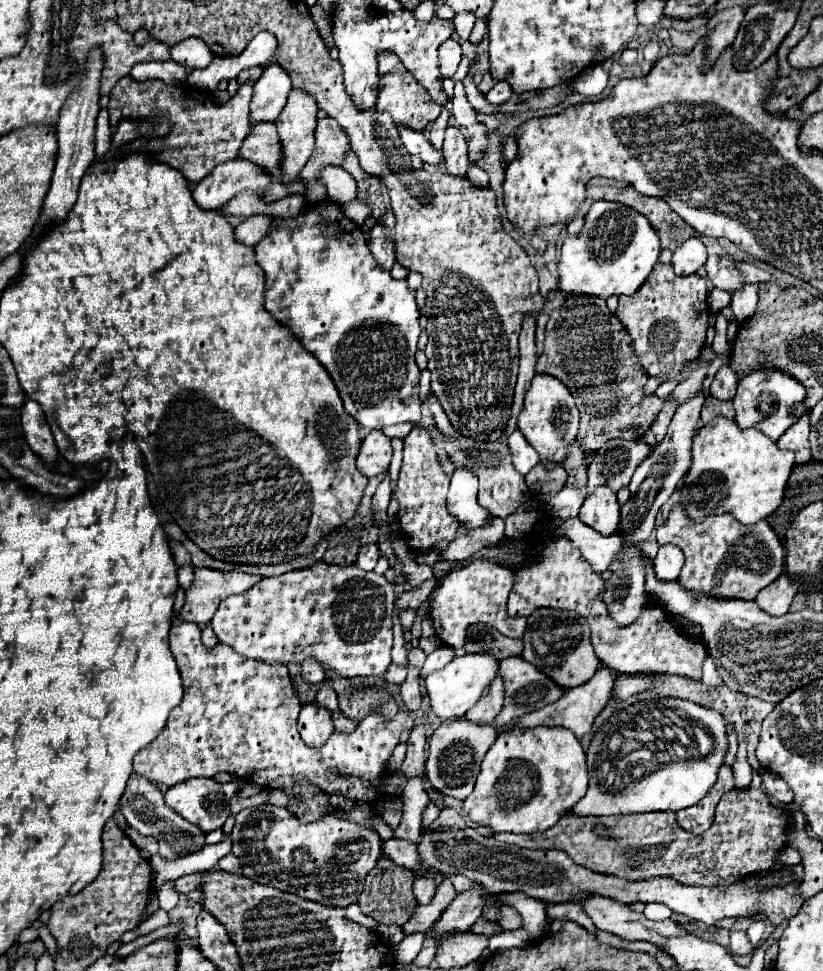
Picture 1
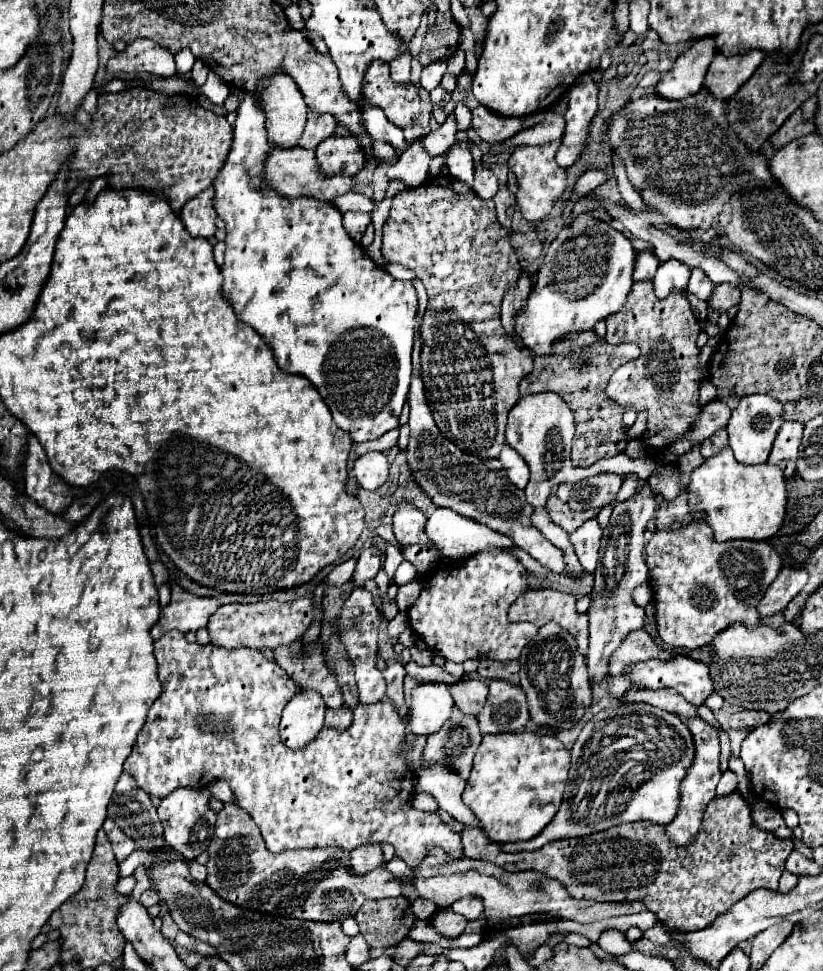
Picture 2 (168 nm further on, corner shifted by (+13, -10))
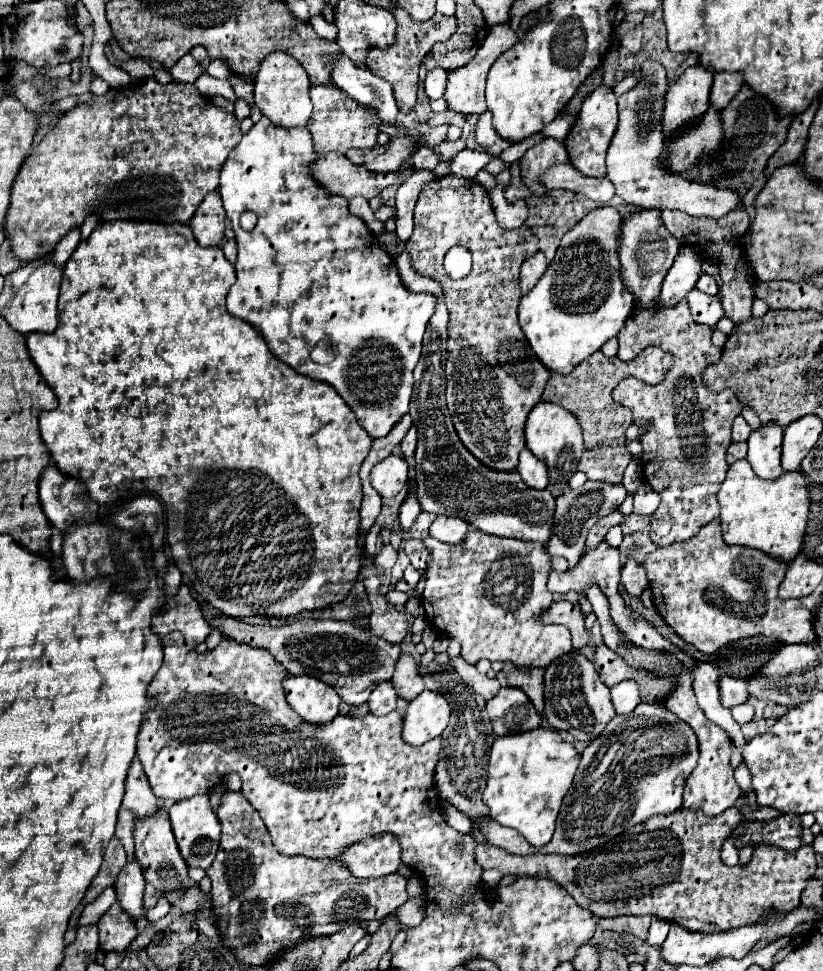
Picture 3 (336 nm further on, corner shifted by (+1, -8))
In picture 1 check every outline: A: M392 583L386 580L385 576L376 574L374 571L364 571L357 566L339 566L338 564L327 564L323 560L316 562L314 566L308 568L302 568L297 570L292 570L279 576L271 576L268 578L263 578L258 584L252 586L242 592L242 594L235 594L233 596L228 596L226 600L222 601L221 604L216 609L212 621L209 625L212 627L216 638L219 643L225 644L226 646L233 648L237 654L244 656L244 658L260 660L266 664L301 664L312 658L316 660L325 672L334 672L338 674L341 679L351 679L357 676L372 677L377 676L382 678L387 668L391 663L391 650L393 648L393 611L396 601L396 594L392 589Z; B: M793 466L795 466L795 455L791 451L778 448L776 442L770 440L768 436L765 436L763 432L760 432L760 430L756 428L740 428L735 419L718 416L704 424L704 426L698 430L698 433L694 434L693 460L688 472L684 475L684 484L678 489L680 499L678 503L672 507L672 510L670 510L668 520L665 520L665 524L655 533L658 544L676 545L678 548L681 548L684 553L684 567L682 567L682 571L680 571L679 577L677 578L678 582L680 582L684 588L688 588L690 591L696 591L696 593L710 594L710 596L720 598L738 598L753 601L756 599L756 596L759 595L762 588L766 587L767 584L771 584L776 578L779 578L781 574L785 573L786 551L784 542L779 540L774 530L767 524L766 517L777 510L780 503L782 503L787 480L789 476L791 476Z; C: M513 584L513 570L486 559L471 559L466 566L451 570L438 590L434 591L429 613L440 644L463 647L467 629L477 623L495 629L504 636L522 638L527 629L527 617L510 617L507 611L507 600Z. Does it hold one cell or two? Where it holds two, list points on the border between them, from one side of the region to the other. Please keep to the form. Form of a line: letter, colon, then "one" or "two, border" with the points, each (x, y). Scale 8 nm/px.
A: one
B: two, border (678, 501), (684, 514), (693, 522), (727, 512), (744, 524), (765, 519)
C: one

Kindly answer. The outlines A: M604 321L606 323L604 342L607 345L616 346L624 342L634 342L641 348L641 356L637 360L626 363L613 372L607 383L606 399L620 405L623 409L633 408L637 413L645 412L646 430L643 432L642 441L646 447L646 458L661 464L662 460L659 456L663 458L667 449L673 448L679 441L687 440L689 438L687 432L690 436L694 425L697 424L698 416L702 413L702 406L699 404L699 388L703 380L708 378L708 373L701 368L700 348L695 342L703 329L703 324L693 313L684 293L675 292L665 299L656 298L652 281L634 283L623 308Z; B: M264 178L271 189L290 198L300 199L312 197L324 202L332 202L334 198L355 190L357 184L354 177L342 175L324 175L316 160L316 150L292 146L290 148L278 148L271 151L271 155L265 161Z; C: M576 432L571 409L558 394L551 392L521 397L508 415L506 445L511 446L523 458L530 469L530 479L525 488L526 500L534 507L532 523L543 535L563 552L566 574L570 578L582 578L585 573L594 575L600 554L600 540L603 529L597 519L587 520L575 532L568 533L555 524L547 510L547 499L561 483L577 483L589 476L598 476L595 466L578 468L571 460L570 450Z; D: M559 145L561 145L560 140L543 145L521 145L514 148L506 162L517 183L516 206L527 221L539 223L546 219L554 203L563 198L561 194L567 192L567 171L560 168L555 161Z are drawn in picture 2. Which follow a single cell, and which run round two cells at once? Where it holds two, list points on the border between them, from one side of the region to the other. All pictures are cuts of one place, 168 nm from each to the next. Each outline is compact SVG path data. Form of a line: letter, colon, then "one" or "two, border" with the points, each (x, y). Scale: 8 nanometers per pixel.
A: one
B: one
C: two, border (570, 533), (569, 539), (574, 552), (581, 567), (586, 572)
D: one

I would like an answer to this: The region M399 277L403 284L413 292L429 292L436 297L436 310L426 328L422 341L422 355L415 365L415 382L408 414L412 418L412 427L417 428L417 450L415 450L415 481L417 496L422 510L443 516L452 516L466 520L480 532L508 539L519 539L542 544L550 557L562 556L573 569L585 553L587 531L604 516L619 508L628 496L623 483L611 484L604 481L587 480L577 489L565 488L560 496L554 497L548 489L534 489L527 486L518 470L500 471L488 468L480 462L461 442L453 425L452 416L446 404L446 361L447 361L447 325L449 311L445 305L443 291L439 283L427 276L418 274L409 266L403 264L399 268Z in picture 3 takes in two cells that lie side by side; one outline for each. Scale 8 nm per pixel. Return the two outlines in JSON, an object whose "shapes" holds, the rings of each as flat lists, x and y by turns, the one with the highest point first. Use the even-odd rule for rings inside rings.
{"shapes":[[[403,264,399,268,403,284,413,292,429,292,436,297,436,310,426,328,422,355,415,365,415,382,408,414,417,428,415,481,422,510,466,520,480,532,508,539,531,541,547,546,553,533,556,497,548,489,527,486,518,470,488,468,461,442,446,404,447,325,449,311,439,283]],[[587,480,583,486,577,489,565,488,560,496,556,497,556,509,554,514,553,533,546,549,550,557,562,556,573,569,585,553,587,531,604,516,619,508,625,497,628,496,623,483,611,484,604,481]]]}

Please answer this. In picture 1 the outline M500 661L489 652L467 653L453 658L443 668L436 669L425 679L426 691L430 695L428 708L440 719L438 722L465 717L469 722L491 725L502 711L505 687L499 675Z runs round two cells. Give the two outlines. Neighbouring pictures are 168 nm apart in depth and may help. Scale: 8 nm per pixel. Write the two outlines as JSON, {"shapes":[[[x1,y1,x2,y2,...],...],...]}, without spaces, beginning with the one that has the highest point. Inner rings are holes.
{"shapes":[[[489,652,467,653,453,658,443,668,436,669,425,679,426,691,430,695,428,708,440,719,438,722,465,717,466,712,480,700,484,691,499,675,500,661]],[[496,676,492,681,491,687,484,691,480,700,468,710,465,718,469,722,477,724,491,725,497,714,502,711,503,703,505,700,505,687,502,677]]]}

